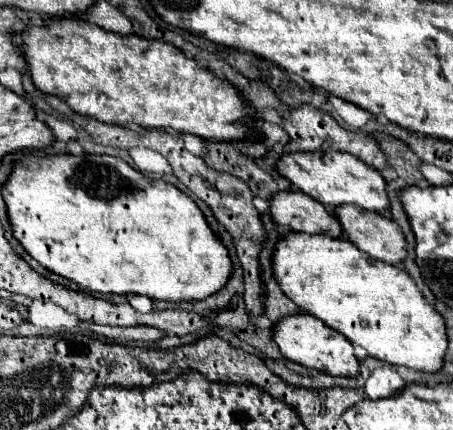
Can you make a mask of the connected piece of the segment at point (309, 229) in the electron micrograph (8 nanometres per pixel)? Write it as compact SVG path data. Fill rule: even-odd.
M297 190L277 192L273 196L271 216L285 230L307 234L329 234L331 238L343 236L343 228L335 212L327 210L321 202Z

